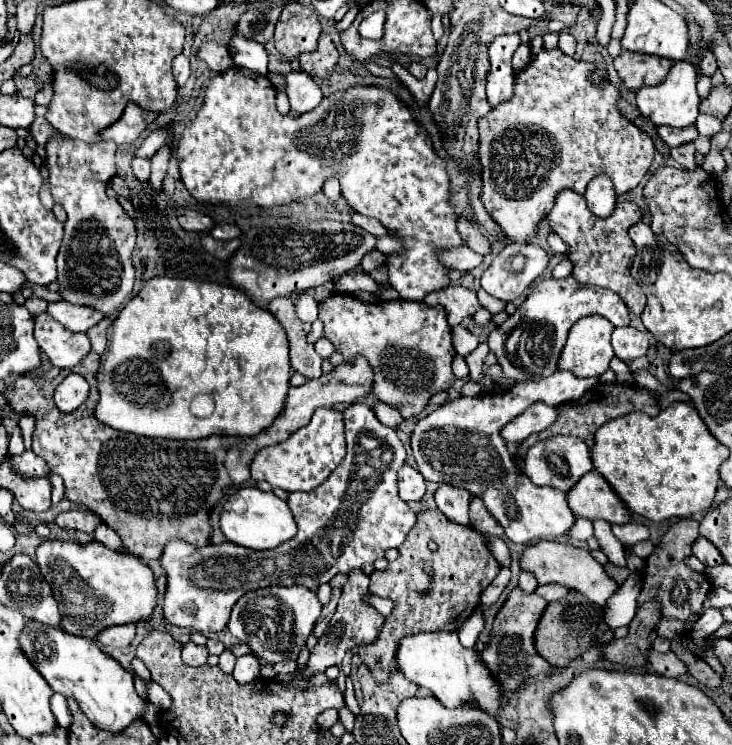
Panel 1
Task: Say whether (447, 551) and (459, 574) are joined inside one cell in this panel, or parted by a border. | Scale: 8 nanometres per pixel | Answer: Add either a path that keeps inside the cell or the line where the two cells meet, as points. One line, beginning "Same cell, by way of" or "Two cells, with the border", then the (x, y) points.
Same cell, by way of (457, 571)

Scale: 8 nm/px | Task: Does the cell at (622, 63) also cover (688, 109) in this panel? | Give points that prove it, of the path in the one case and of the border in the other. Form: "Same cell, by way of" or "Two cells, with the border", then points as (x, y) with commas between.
Two cells, with the border (636, 93), (642, 88), (661, 84), (672, 69), (673, 63)

